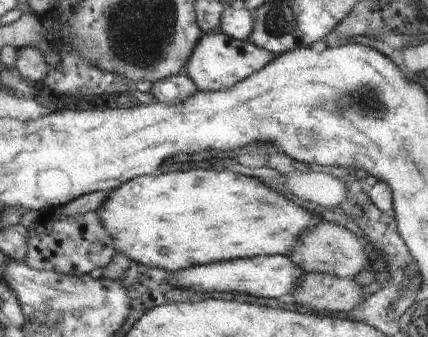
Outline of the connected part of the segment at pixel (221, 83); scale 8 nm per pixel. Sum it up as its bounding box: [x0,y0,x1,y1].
[184,32,274,91]

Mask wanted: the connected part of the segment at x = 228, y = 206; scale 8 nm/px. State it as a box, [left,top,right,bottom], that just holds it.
[97,168,320,271]

